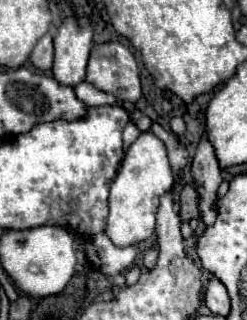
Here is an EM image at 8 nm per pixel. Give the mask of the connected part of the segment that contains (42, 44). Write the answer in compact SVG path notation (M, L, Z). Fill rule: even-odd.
M44 34L36 48L32 50L32 56L30 56L32 64L44 72L48 72L52 68L52 60L54 60L54 48L52 48L52 36L50 34Z

